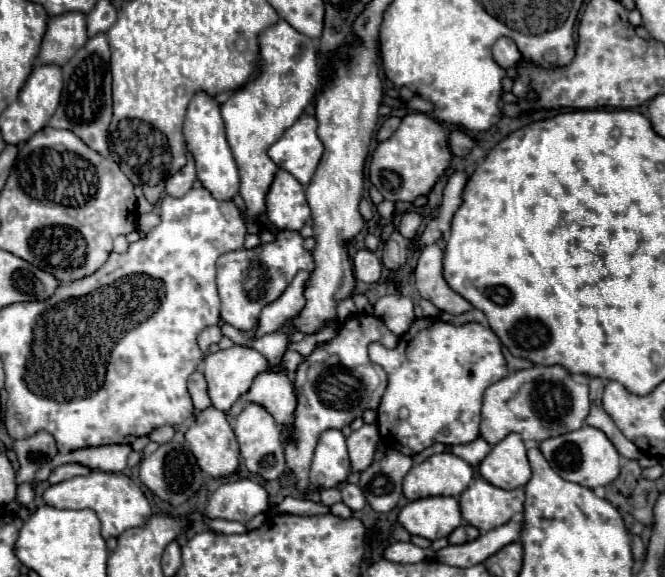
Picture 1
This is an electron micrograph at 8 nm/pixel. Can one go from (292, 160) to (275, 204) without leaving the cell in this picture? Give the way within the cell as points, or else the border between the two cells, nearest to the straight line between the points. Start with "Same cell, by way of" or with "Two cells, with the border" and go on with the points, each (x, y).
Two cells, with the border (279, 169), (290, 172), (305, 187)

